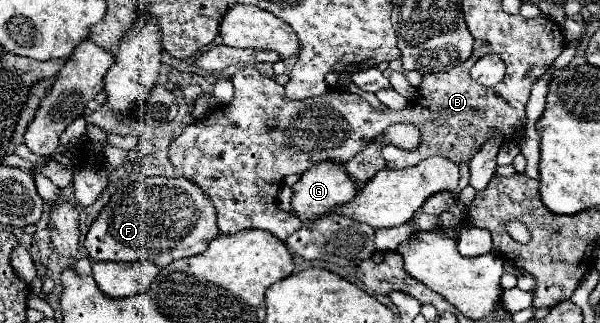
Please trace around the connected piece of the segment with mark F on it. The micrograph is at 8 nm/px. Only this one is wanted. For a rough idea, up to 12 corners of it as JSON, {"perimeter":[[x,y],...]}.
{"perimeter":[[185,177],[121,187],[89,227],[93,261],[165,267],[219,235]]}

